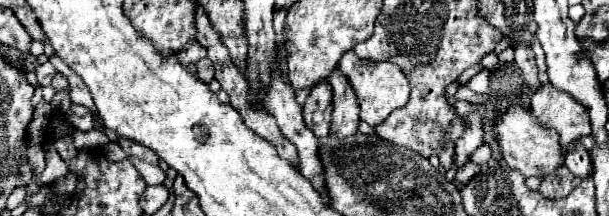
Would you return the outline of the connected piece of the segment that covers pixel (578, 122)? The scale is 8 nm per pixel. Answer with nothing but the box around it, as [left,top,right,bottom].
[532,82,592,150]

